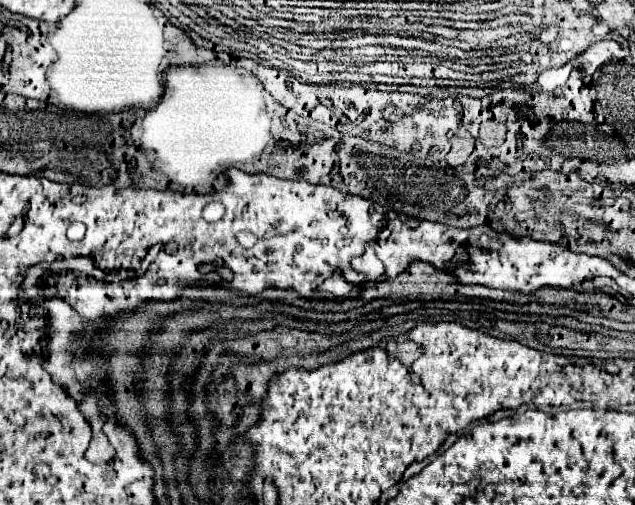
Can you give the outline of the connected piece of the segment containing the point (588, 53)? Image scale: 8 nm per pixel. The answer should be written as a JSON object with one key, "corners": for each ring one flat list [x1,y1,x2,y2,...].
{"corners":[[599,41,599,43,587,47,577,59,573,59,573,67,581,69,583,75,593,75,617,51,619,51,619,45,615,41]]}

